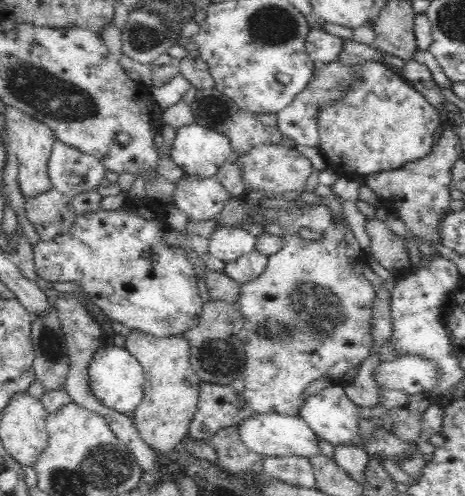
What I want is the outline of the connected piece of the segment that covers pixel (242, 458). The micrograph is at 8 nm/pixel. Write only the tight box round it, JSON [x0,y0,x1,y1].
[210,428,264,474]

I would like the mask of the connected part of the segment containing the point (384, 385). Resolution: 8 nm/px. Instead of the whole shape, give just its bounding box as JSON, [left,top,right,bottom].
[372,356,438,396]

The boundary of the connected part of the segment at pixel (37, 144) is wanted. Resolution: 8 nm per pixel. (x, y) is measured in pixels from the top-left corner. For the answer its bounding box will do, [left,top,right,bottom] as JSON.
[4,106,58,200]

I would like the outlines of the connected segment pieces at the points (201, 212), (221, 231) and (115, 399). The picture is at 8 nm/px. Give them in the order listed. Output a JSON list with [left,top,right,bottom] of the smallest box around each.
[[172,176,232,222],[210,226,256,264],[88,346,146,416]]

